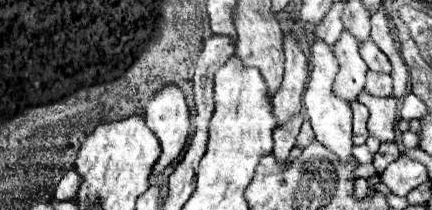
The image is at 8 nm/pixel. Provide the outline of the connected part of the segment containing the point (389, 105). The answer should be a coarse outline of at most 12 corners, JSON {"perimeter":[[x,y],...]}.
{"perimeter":[[369,91],[357,97],[369,109],[367,129],[379,141],[395,141],[397,103]]}

